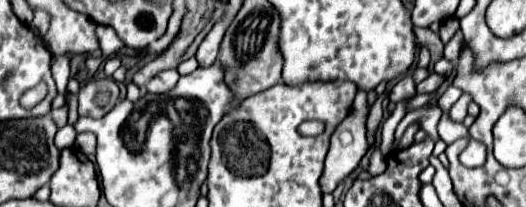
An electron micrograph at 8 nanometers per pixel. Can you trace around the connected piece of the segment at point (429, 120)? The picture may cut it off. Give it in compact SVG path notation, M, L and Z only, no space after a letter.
M435 105L435 108L419 108L408 112L405 117L398 124L395 134L393 148L397 149L397 144L403 135L403 132L411 124L411 121L416 121L420 124L421 128L427 132L428 136L436 142L439 139L437 133L437 124L442 115L442 111Z

